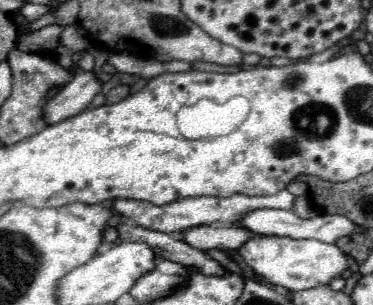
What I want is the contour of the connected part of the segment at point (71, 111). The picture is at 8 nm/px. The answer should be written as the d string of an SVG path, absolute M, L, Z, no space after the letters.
M80 70L70 84L66 84L46 106L44 106L44 120L48 124L62 122L70 116L80 114L88 108L92 98L102 90L102 82L96 78L94 72Z

